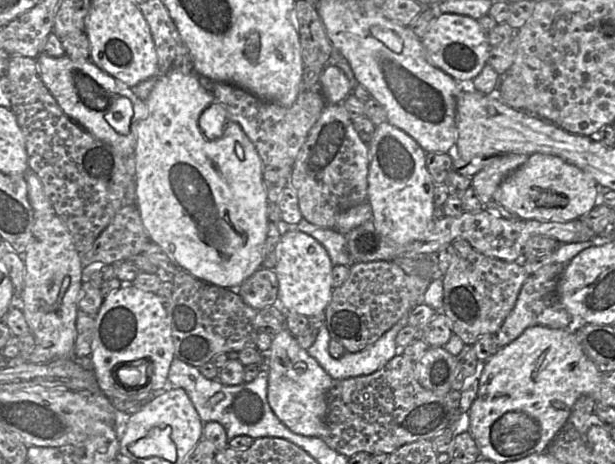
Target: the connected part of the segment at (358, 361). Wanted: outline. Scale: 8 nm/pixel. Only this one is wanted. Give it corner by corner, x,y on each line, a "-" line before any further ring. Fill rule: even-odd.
408,314
404,315
372,345
359,352
346,351
338,359
333,358
329,353
331,337
326,325
323,325
307,352
317,360
333,380
369,375
384,367
399,354
400,348
396,344
396,336
408,325
407,322

